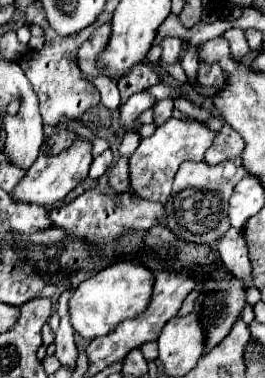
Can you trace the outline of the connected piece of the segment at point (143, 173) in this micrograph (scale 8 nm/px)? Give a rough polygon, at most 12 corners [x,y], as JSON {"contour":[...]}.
{"contour":[[170,118],[130,156],[130,190],[166,202],[184,160],[202,162],[216,132]]}

